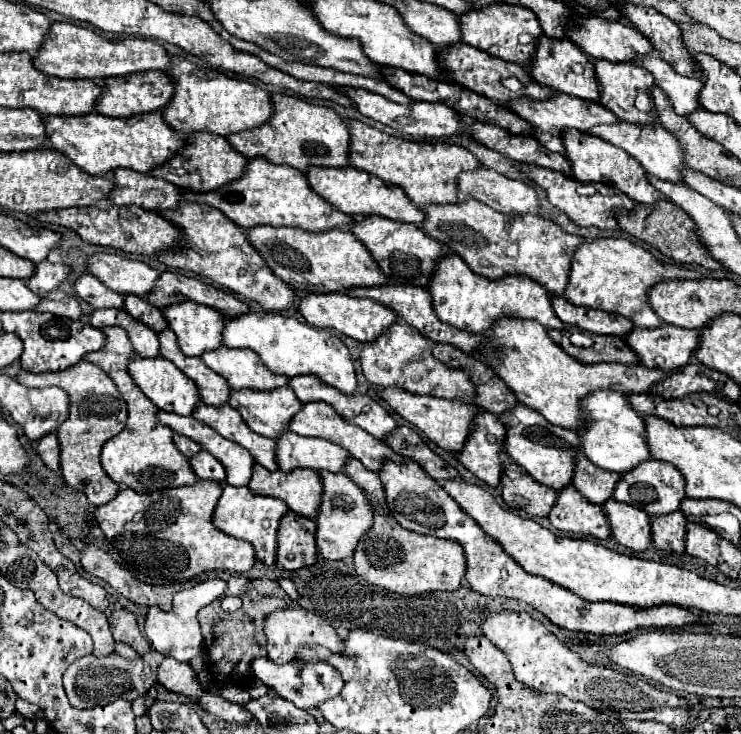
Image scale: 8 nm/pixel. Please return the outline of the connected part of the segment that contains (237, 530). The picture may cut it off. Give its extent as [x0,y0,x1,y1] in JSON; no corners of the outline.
[212,485,288,567]

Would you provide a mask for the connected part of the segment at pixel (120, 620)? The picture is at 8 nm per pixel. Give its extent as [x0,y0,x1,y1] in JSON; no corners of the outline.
[108,609,148,655]

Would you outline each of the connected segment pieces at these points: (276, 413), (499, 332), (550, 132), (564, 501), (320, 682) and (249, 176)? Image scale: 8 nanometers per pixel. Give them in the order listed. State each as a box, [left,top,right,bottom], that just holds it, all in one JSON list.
[[228,387,302,439],[484,319,666,429],[508,95,620,155],[548,485,610,539],[254,659,344,709],[186,159,356,233]]

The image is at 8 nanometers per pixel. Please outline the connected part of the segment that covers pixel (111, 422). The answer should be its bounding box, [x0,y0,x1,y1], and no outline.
[16,361,128,505]

